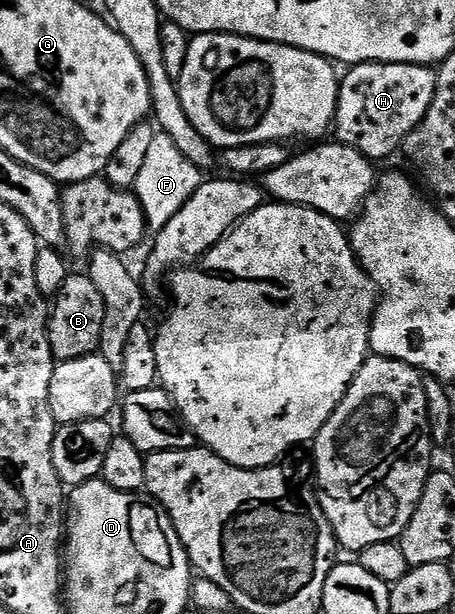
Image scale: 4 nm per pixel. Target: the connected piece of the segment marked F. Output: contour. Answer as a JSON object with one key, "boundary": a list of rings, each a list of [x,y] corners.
{"boundary":[[[162,133],[154,137],[134,188],[135,197],[144,210],[144,220],[148,223],[149,232],[157,233],[162,230],[163,226],[169,224],[170,219],[190,201],[201,185],[200,175],[202,175],[201,168],[195,167],[184,157],[178,145],[170,141],[170,137]]]}

